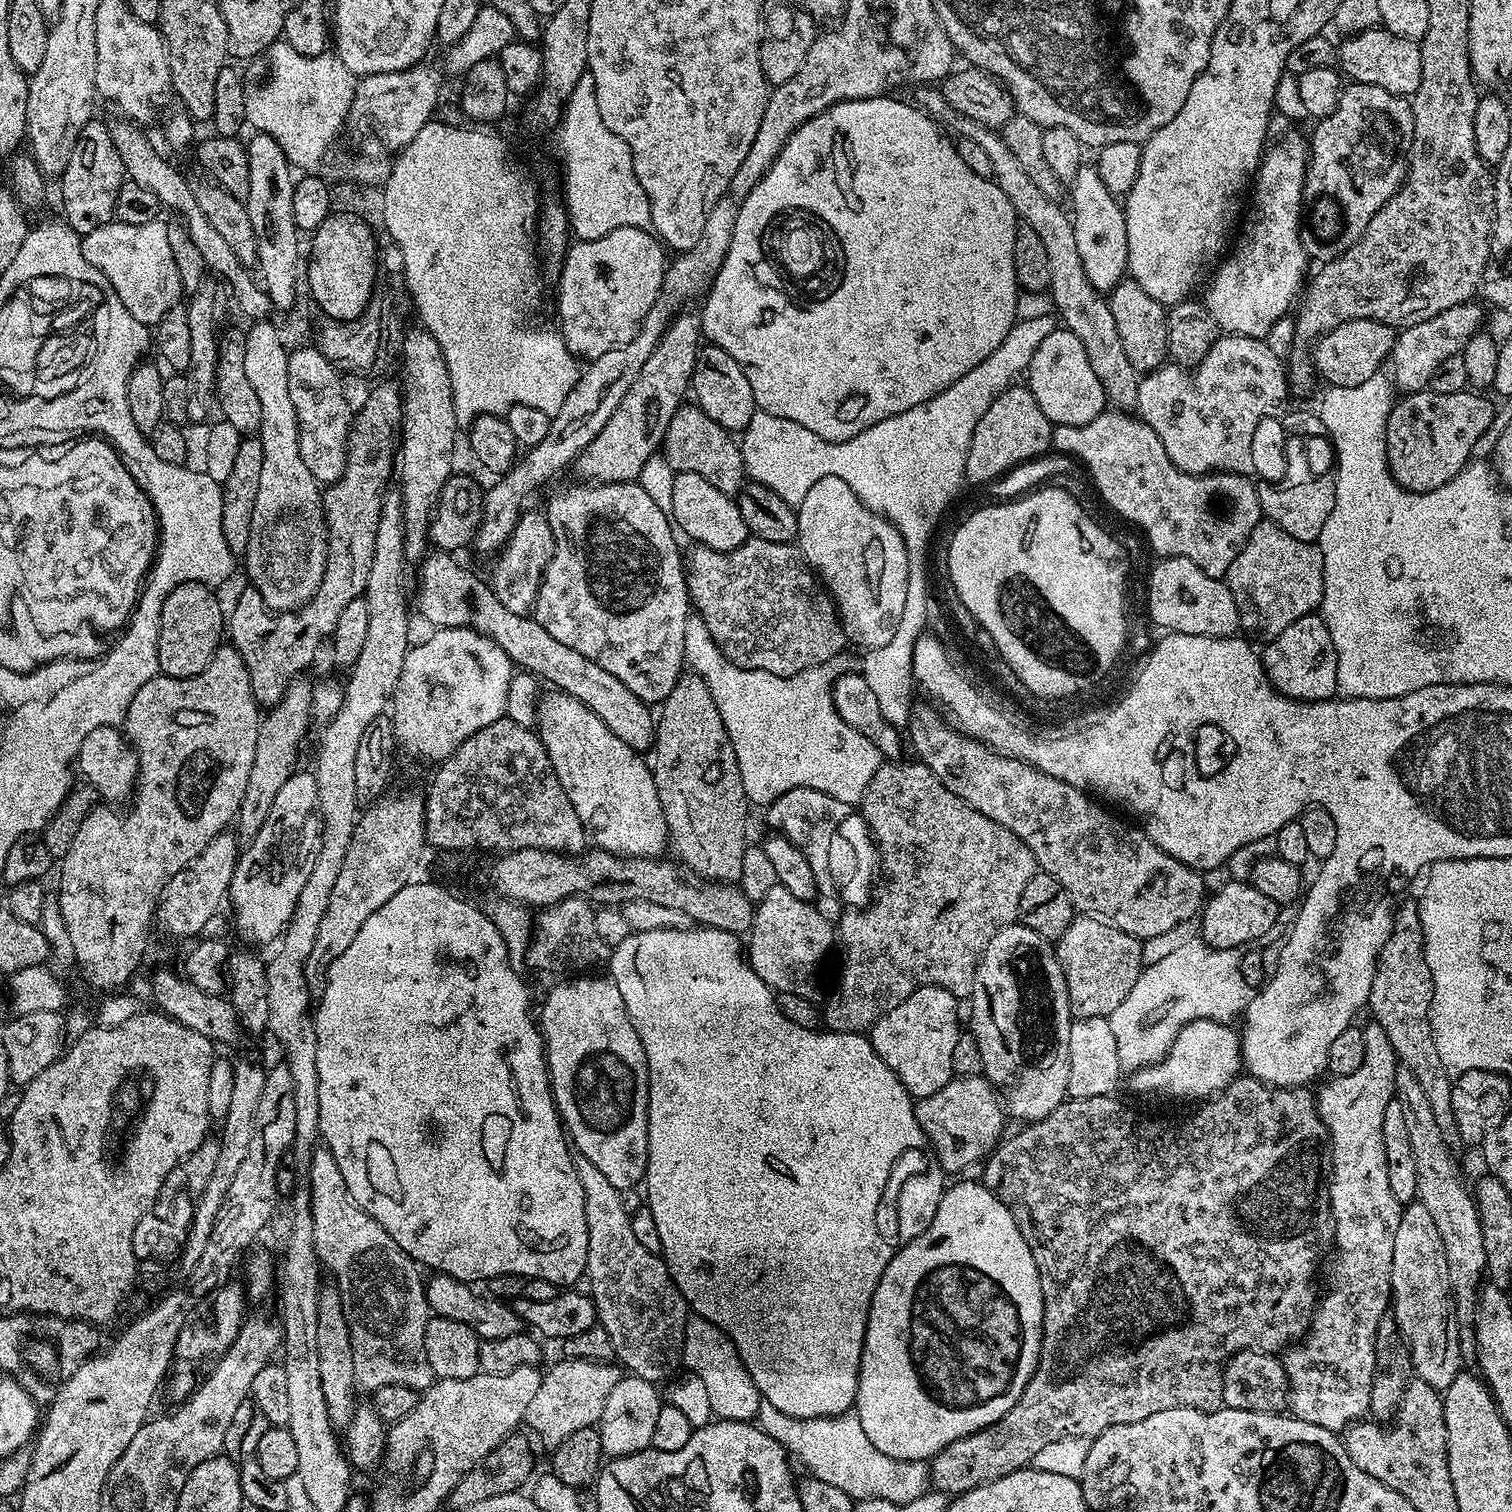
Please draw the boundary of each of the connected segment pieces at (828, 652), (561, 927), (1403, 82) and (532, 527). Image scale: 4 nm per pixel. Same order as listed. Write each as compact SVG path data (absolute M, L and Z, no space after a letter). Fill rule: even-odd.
M750 538L729 552L696 546L687 553L686 575L690 604L695 615L706 622L706 630L710 630L710 638L718 650L722 650L724 657L740 668L766 670L779 676L797 676L799 672L816 668L845 651L844 625L836 611L836 601L822 587L795 543Z
M567 896L562 902L541 911L535 917L532 940L528 944L527 967L540 972L564 972L560 974L588 974L599 964L607 965L610 949L598 938L594 926L596 908L583 896Z
M1381 26L1349 36L1343 42L1345 44L1338 48L1338 68L1349 81L1382 86L1382 90L1405 98L1416 93L1418 82L1422 82L1422 50L1417 41L1402 38Z
M547 515L532 516L523 521L512 531L506 547L499 553L500 561L496 564L496 573L490 576L490 583L498 602L506 606L513 614L529 615L535 609L536 595L540 583L544 581L544 571L552 556L556 553L556 539L552 527L548 524Z

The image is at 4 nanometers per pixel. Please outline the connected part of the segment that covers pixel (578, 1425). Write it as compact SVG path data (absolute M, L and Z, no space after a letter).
M560 1358L560 1361L549 1372L545 1371L541 1375L538 1390L535 1392L530 1406L526 1406L524 1424L527 1427L532 1427L533 1433L531 1432L531 1435L533 1437L536 1435L545 1444L545 1449L554 1449L563 1440L570 1438L570 1434L574 1434L574 1430L582 1430L583 1428L599 1425L602 1418L602 1410L606 1410L606 1398L610 1398L610 1390L614 1390L614 1386L618 1386L621 1378L621 1369L612 1362Z

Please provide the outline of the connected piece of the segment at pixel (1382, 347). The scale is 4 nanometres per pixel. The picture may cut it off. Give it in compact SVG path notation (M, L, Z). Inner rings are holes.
M1358 318L1343 320L1338 327L1330 330L1316 341L1310 352L1310 359L1315 375L1333 388L1362 386L1366 378L1372 378L1381 371L1380 363L1392 355L1392 347L1398 335L1397 329L1377 320Z

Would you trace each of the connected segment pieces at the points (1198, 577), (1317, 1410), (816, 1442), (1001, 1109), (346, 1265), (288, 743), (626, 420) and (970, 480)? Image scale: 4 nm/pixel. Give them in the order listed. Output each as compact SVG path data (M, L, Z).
M1166 556L1155 561L1148 576L1148 612L1158 627L1168 632L1190 634L1191 636L1234 636L1241 631L1238 606L1234 606L1234 594L1230 594L1223 579L1206 574L1190 558Z
M1368 1022L1363 1025L1363 1030L1366 1058L1362 1066L1358 1066L1354 1074L1325 1079L1319 1085L1320 1092L1315 1093L1316 1109L1328 1128L1328 1143L1332 1153L1328 1189L1332 1199L1334 1251L1331 1253L1332 1261L1328 1264L1328 1289L1325 1292L1323 1289L1319 1297L1310 1330L1282 1356L1288 1379L1287 1407L1291 1415L1337 1434L1363 1421L1370 1412L1370 1390L1376 1373L1376 1331L1380 1320L1389 1311L1392 1299L1394 1234L1398 1234L1402 1211L1398 1198L1394 1198L1390 1191L1390 1181L1386 1175L1386 1146L1382 1146L1382 1117L1396 1094L1396 1051L1394 1046L1390 1046L1390 1038L1386 1038L1386 1030L1382 1030L1382 1026Z
M767 1402L761 1403L758 1415L758 1426L774 1442L784 1447L784 1451L796 1456L808 1467L807 1471L822 1482L830 1482L830 1486L838 1486L842 1494L851 1496L853 1501L882 1498L886 1502L914 1502L914 1498L922 1498L930 1491L930 1468L923 1460L903 1460L890 1458L890 1454L882 1454L870 1438L866 1438L866 1430L862 1430L862 1422L851 1411L840 1416L819 1416L818 1418L794 1418L790 1414L782 1414Z
M983 1075L956 1076L938 1094L916 1100L915 1105L918 1126L922 1126L936 1153L936 1161L948 1174L964 1172L971 1164L979 1165L1005 1135L1006 1109L996 1089Z
M317 1146L312 1150L312 1157L306 1166L308 1172L308 1181L306 1187L310 1198L312 1199L312 1217L314 1218L314 1242L316 1243L316 1254L320 1259L321 1265L325 1269L332 1271L332 1276L336 1280L344 1280L344 1288L342 1287L342 1295L344 1297L344 1313L346 1314L346 1322L350 1330L350 1338L352 1339L352 1353L354 1354L354 1374L356 1375L356 1384L359 1387L368 1388L367 1390L375 1390L382 1386L406 1386L417 1390L428 1390L433 1387L434 1375L427 1361L425 1347L425 1333L427 1322L430 1317L430 1309L428 1299L424 1293L426 1287L425 1277L420 1277L422 1273L421 1265L401 1250L398 1242L394 1242L394 1238L390 1238L390 1234L386 1234L386 1230L382 1230L382 1226L378 1226L378 1222L374 1222L374 1218L370 1214L366 1214L362 1209L352 1201L352 1195L348 1193L346 1186L346 1178L342 1178L342 1170L338 1170L338 1162L334 1162L334 1154L332 1149L327 1146Z
M297 678L289 684L284 697L277 704L267 709L260 721L260 733L254 750L254 766L250 766L250 778L246 782L246 791L242 794L242 806L234 821L234 831L241 845L247 846L262 830L266 817L274 807L274 798L278 798L278 790L286 786L292 773L297 771L296 759L300 756L300 743L314 721L312 706L313 681Z
M682 312L672 320L671 326L667 328L663 338L658 342L654 354L646 358L646 366L642 366L642 371L638 374L634 386L626 390L626 398L622 398L622 402L618 402L618 410L610 414L610 422L602 426L598 438L594 438L594 442L590 442L590 446L586 446L586 450L582 450L576 457L574 468L584 475L581 477L594 478L597 484L627 484L639 481L642 470L650 462L650 458L661 451L664 435L674 414L682 406L682 401L685 399L683 396L689 395L692 371L696 365L696 353L702 347L702 335L703 328L699 313Z
M1027 386L1007 388L1002 395L994 398L994 402L990 402L986 414L982 414L982 418L978 418L978 426L974 426L974 434L970 438L970 450L966 454L966 466L964 467L967 483L969 485L991 485L1005 472L1016 468L1019 464L1025 464L1027 460L1035 460L1045 455L1052 448L1053 427L1053 424L1046 418L1046 414L1042 414L1042 406L1034 402L1034 394Z

